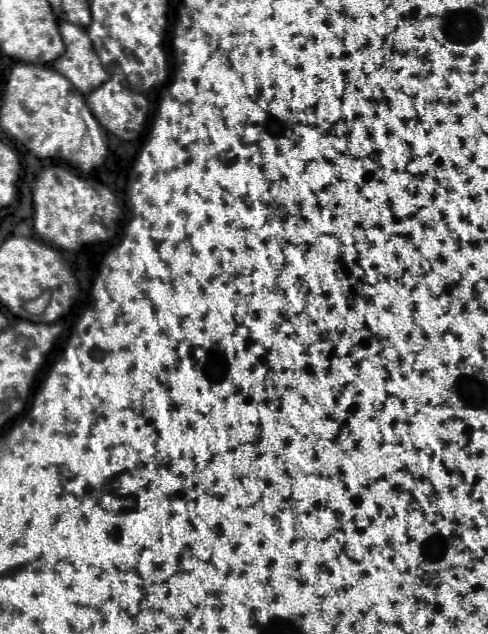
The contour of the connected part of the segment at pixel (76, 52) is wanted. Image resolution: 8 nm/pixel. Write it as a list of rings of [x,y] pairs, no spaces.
[[[59,22],[59,32],[65,42],[65,54],[61,54],[51,66],[63,74],[71,84],[85,96],[109,80],[99,56],[93,50],[93,44],[83,26],[71,22]]]

